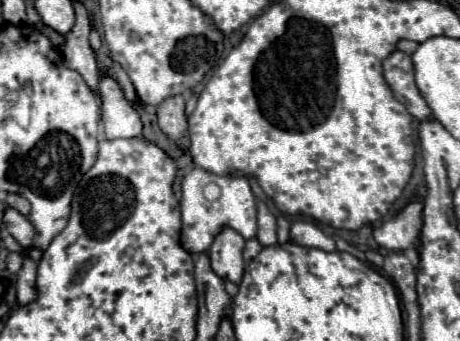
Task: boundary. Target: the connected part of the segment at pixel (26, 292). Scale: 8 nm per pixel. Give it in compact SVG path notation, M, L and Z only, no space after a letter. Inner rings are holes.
M25 257L23 267L17 273L17 301L19 301L21 307L25 307L25 305L29 305L29 303L33 303L37 299L35 271L37 271L37 263Z

